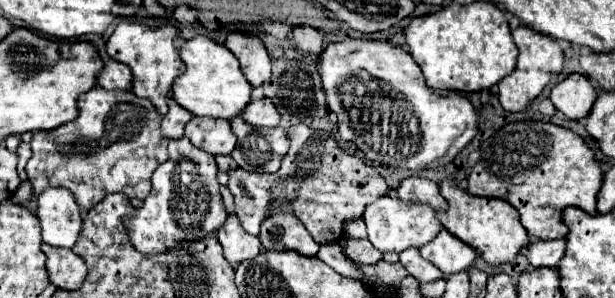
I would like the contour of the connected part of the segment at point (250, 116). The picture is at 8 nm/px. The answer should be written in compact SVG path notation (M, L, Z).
M269 98L249 102L241 118L251 126L279 126L281 122L281 114L275 110L275 104Z

